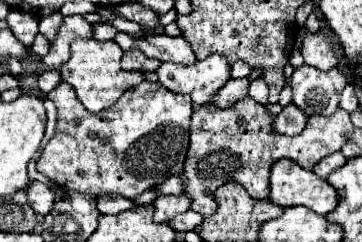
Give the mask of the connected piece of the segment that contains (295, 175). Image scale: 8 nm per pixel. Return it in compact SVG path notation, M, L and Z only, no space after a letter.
M277 160L271 166L269 200L283 208L307 206L317 214L327 214L337 206L337 192L333 186L317 178L311 170L301 168L293 160Z

